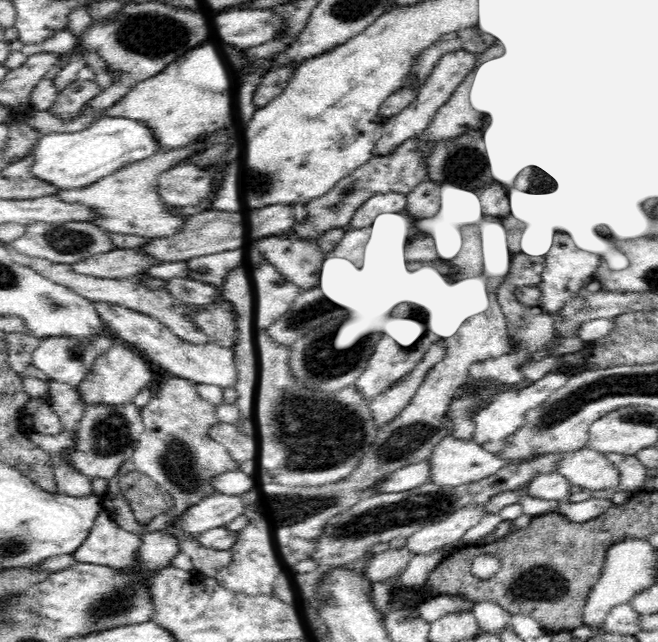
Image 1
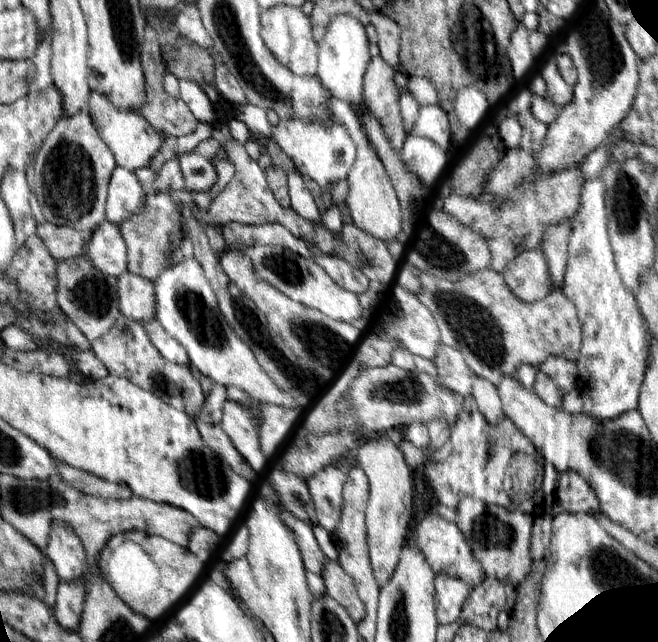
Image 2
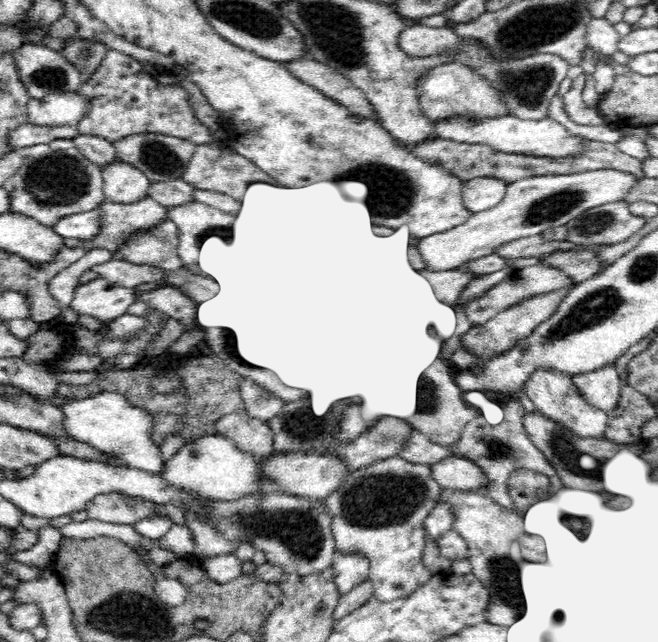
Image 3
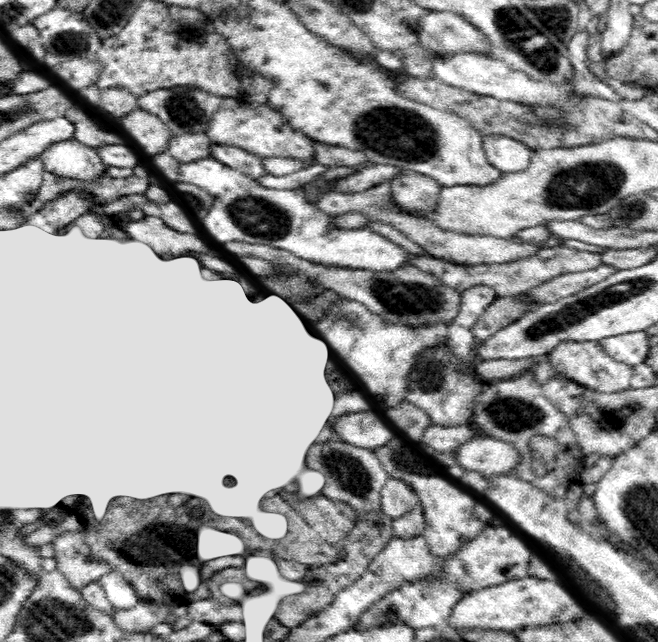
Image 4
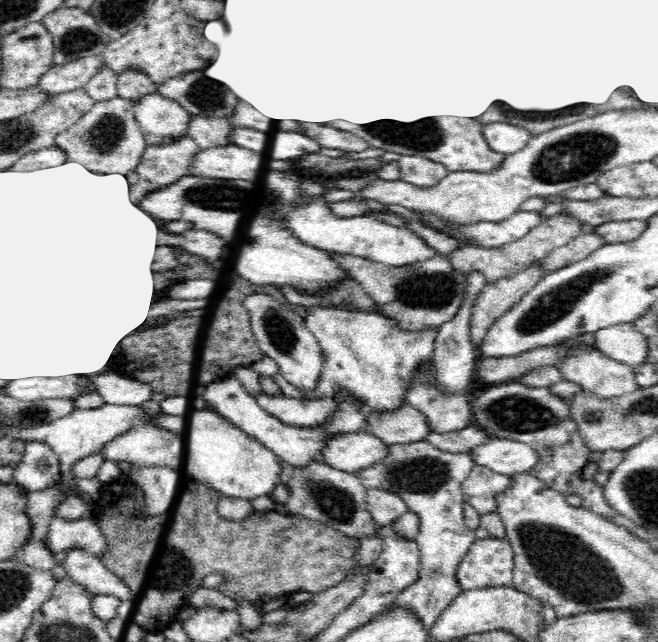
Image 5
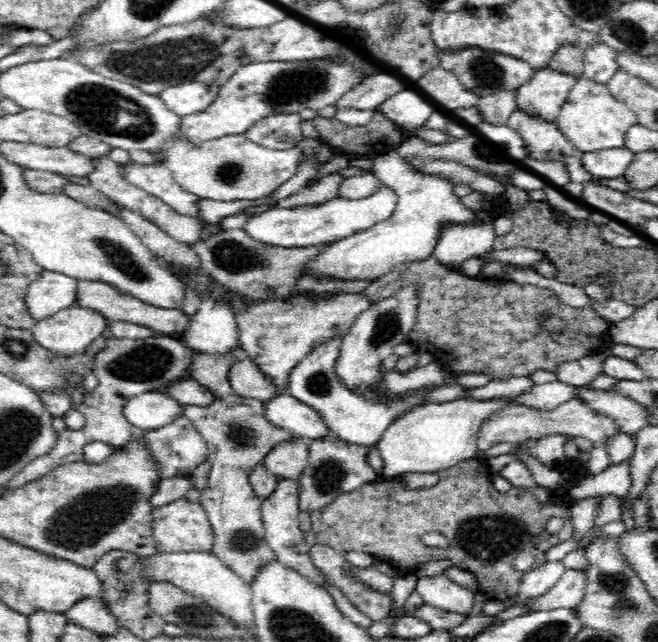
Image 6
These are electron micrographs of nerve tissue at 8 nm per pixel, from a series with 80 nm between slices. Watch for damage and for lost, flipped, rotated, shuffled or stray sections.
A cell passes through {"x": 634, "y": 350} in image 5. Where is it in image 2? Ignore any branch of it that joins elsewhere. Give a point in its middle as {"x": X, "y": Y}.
{"x": 452, "y": 594}

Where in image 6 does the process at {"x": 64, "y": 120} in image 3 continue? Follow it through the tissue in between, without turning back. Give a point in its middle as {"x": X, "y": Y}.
{"x": 653, "y": 70}

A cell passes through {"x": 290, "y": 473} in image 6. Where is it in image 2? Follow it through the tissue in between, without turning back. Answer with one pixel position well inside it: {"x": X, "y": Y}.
{"x": 526, "y": 273}

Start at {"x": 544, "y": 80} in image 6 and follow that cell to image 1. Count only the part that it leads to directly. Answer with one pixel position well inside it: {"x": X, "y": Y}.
{"x": 492, "y": 201}

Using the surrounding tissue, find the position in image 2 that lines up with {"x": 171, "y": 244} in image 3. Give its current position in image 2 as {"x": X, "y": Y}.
{"x": 176, "y": 259}

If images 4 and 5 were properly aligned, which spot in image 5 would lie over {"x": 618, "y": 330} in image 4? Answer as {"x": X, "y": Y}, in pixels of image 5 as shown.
{"x": 608, "y": 319}

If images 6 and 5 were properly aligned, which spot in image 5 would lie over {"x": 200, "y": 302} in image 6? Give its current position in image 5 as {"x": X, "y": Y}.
{"x": 470, "y": 346}

